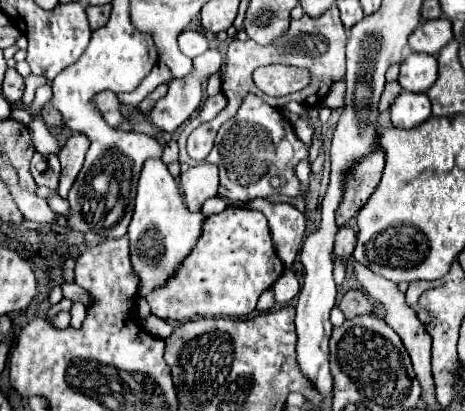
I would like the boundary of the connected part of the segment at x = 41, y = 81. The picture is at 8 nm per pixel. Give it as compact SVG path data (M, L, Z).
M29 75L29 77L25 77L25 93L23 93L23 97L21 97L21 105L17 105L17 107L27 107L31 101L33 101L33 97L35 97L35 89L37 87L41 87L41 85L47 85L49 81L45 79L45 77L37 77L37 75Z

